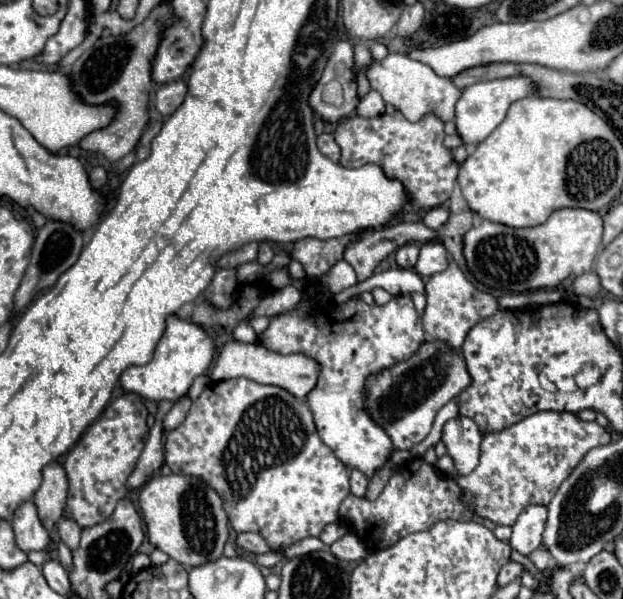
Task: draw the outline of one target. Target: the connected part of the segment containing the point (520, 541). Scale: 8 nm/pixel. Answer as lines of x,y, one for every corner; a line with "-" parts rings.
543,504
527,506
513,524
513,534
509,538
511,548
515,548
521,554
531,554
541,544
545,526
547,526
547,506

